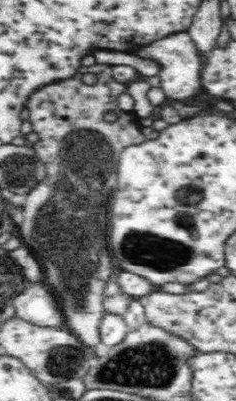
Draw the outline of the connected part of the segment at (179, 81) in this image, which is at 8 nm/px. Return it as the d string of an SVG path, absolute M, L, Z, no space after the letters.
M175 32L171 36L163 40L159 40L157 44L149 44L147 48L137 52L141 58L151 58L157 60L161 65L161 72L159 72L160 87L163 89L166 101L172 104L173 102L185 102L189 98L193 98L199 92L200 73L202 70L202 60L196 52L194 42L187 32Z

